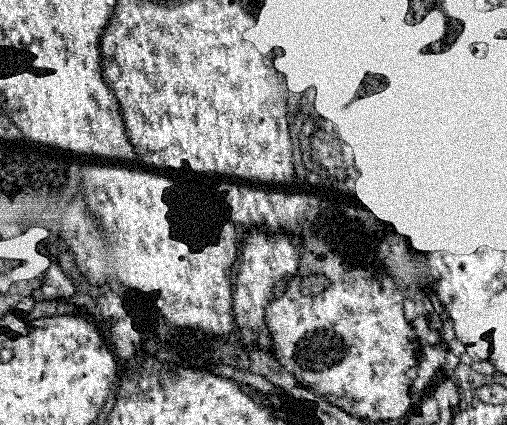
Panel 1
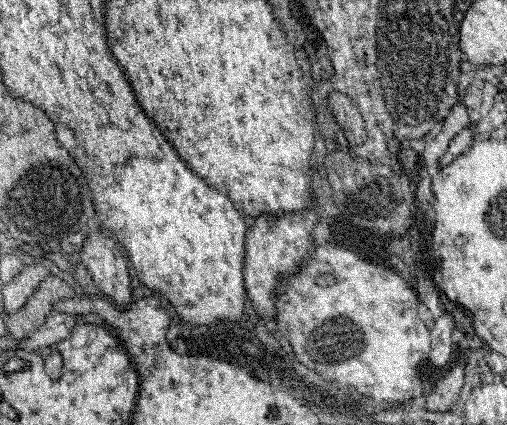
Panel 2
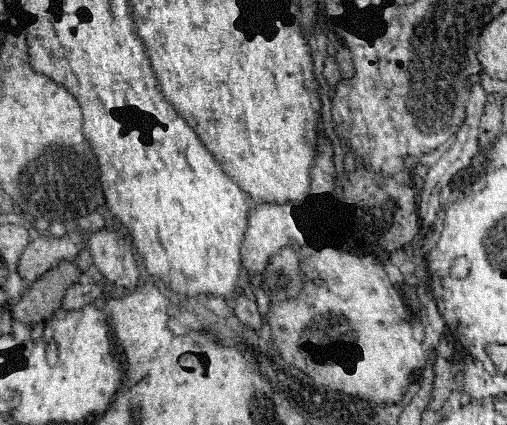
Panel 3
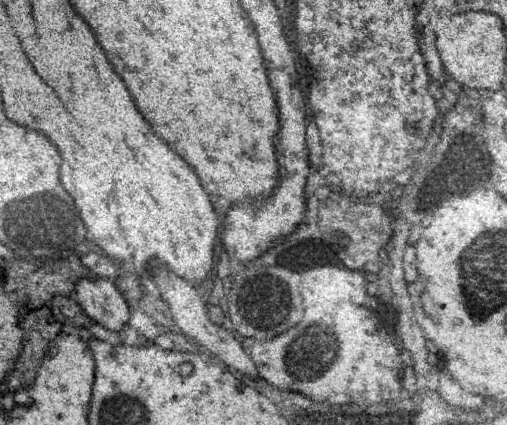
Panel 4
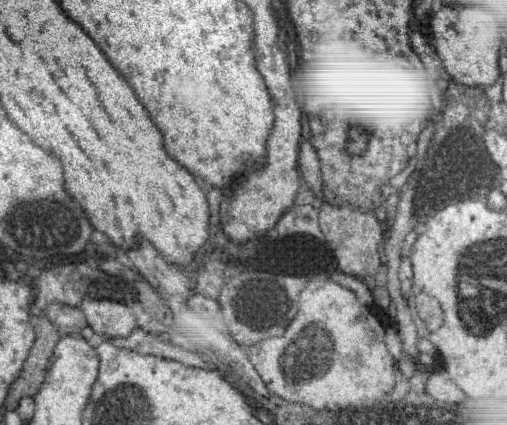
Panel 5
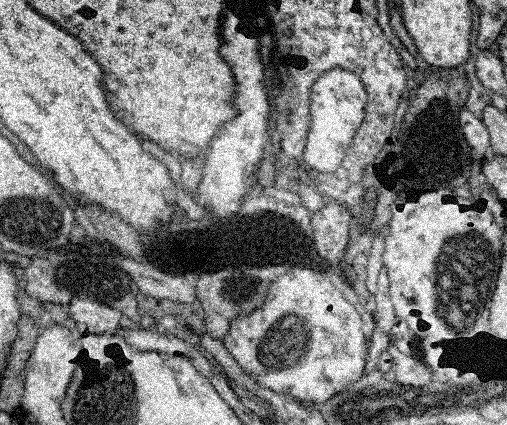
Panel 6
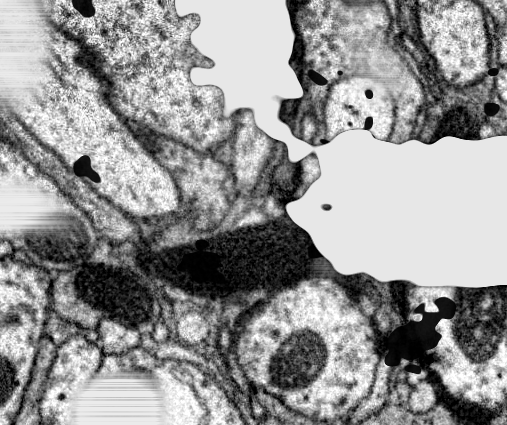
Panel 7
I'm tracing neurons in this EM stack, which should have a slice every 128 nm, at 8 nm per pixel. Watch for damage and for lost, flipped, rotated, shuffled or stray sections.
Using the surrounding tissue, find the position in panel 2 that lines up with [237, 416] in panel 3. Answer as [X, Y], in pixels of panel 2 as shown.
[250, 424]

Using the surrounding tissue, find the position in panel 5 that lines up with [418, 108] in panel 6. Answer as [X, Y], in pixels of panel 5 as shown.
[440, 125]

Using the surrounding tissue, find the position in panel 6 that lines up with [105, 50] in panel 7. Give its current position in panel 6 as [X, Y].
[82, 38]

